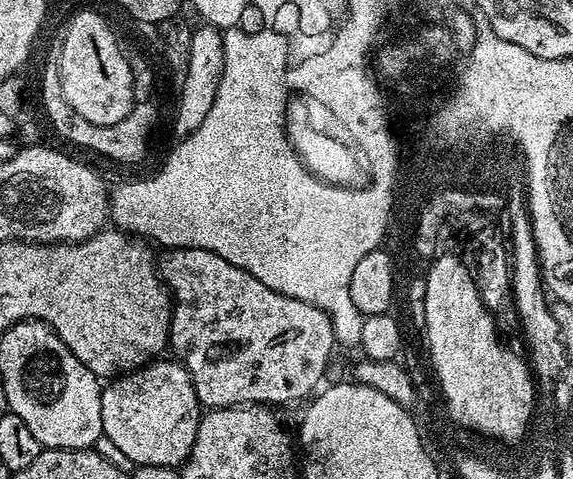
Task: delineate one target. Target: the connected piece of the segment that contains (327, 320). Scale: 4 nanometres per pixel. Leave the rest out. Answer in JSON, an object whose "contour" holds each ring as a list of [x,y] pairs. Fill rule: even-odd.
{"contour":[[[174,247],[163,254],[158,259],[158,274],[173,302],[170,347],[176,350],[175,358],[192,374],[197,397],[205,408],[296,403],[299,399],[307,400],[321,386],[320,378],[328,367],[332,347],[337,346],[331,316],[306,301],[286,297],[281,291],[270,289],[270,285],[262,285],[258,277],[238,269],[238,265],[230,265],[226,257],[210,253],[210,249]]]}

